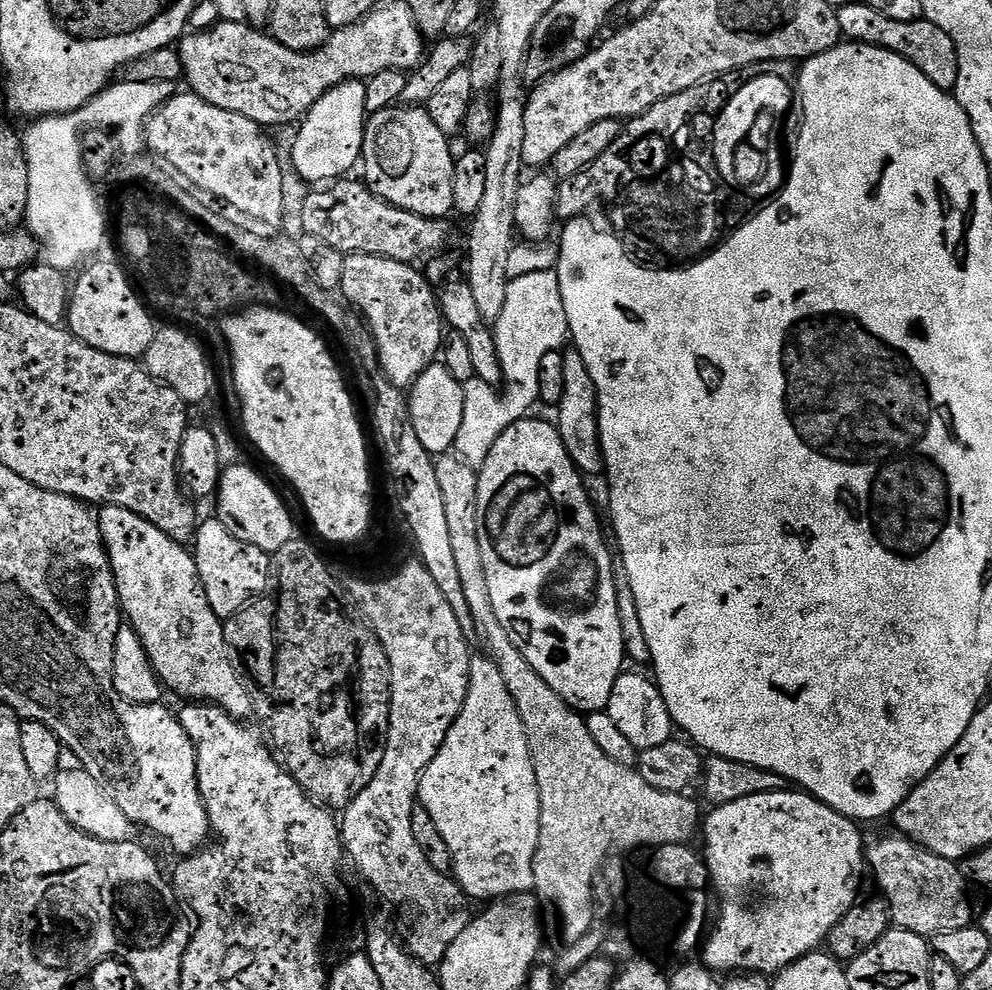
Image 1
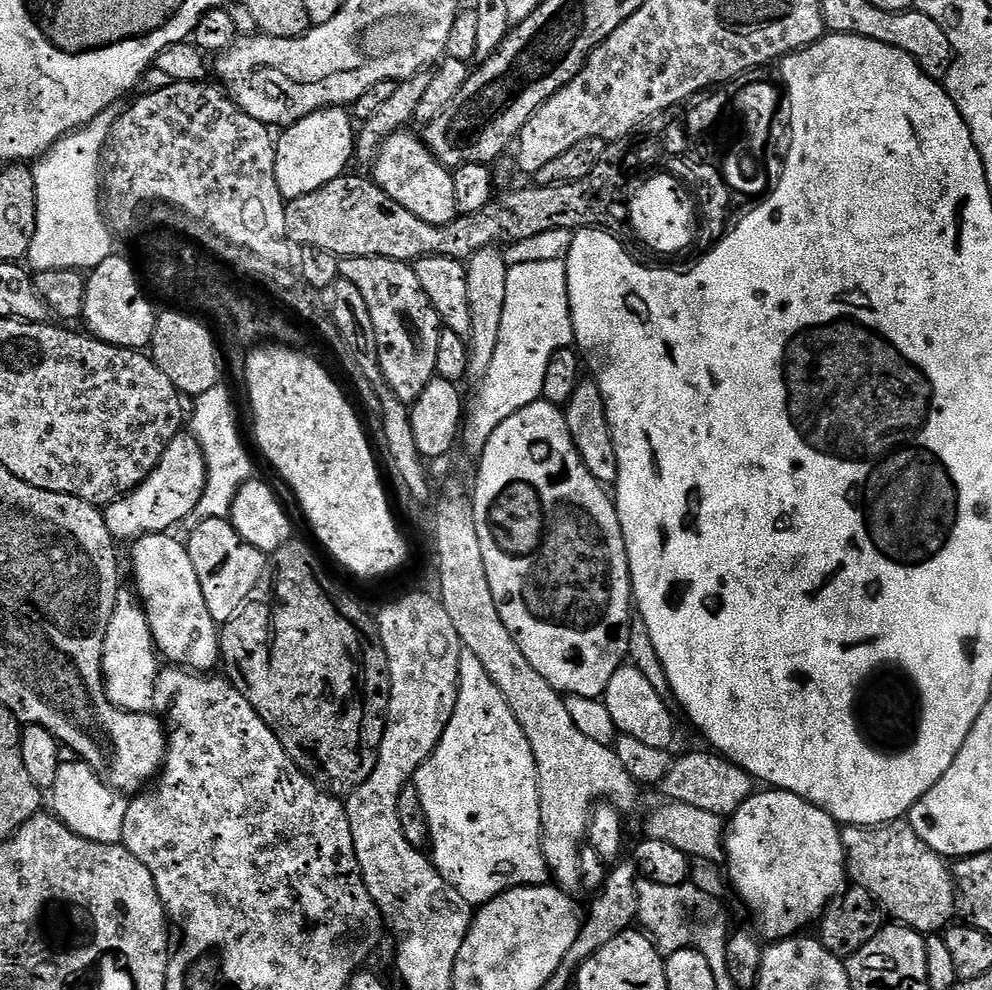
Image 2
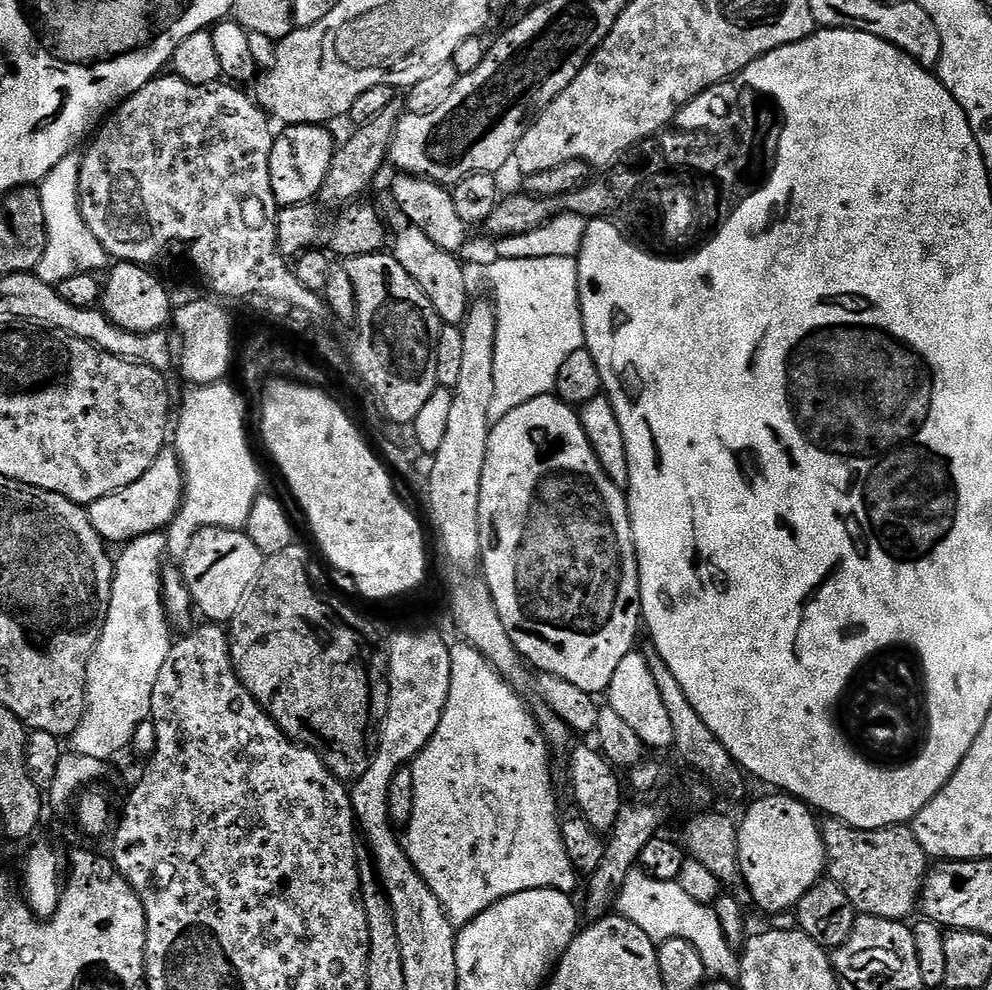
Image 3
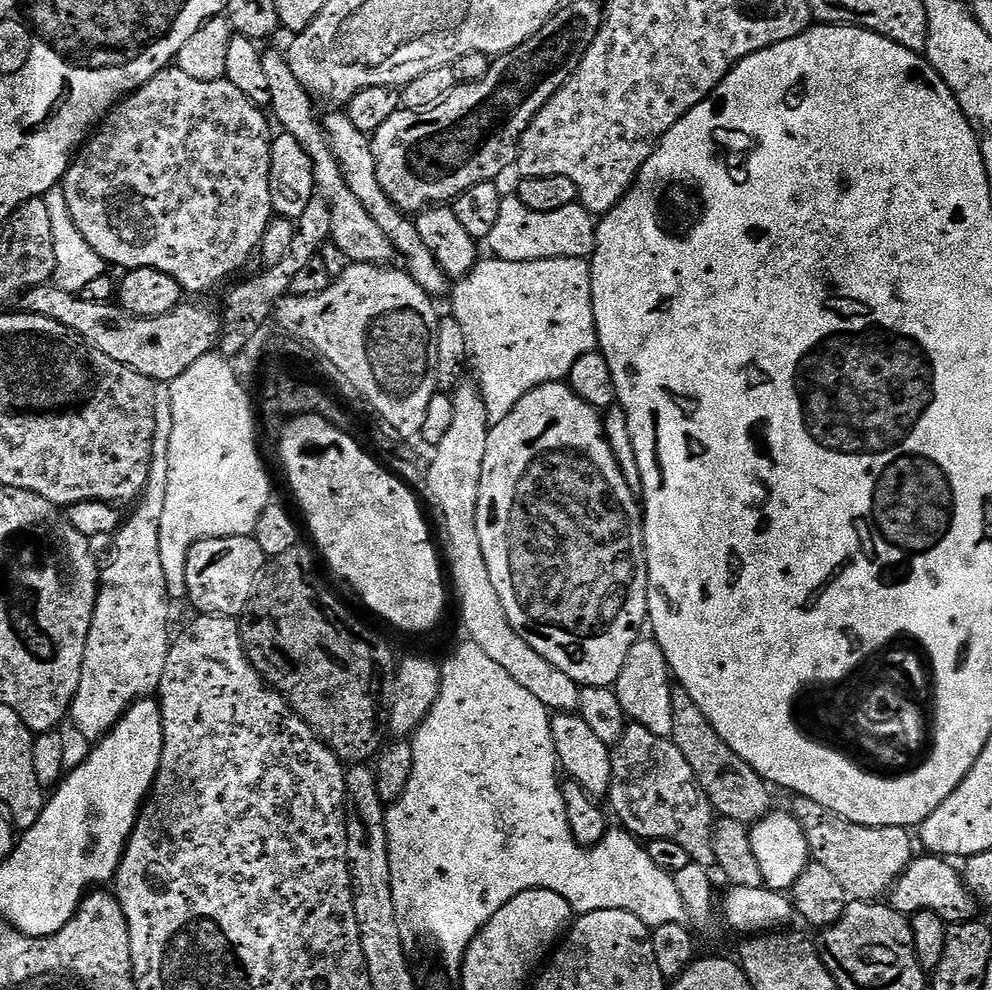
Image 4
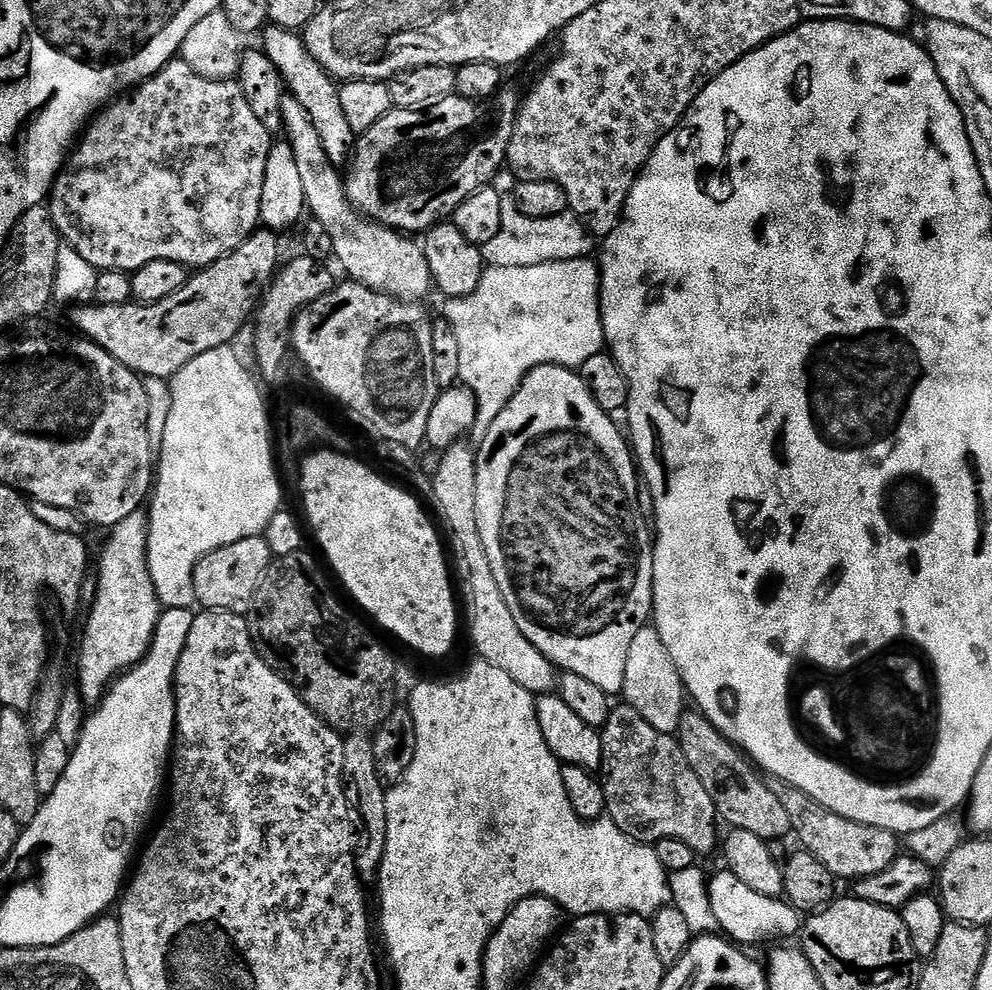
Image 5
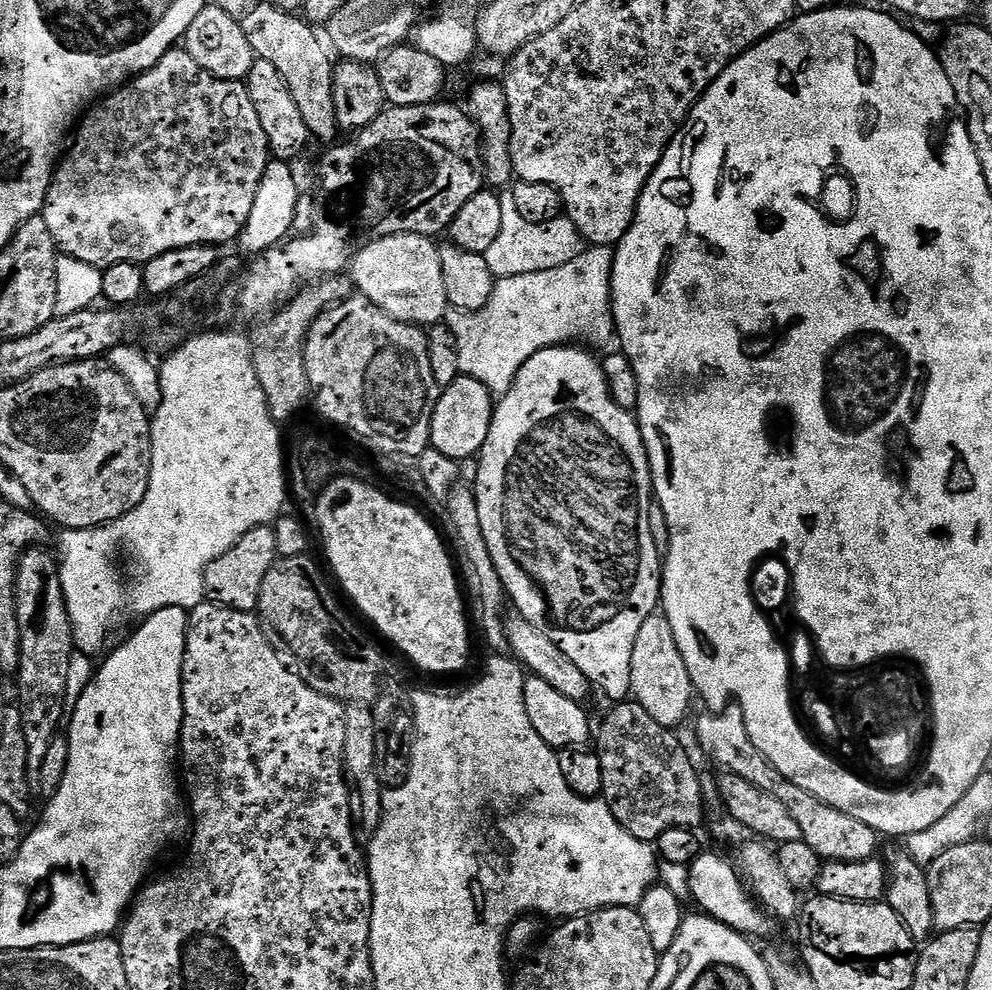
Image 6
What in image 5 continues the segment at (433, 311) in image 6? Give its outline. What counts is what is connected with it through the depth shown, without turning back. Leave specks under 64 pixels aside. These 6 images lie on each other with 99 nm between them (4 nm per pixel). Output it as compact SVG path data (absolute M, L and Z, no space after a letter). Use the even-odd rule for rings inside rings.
M285 95L282 102L282 116L284 118L283 131L288 134L286 142L294 150L294 159L296 159L296 165L298 165L300 177L302 177L304 203L310 216L318 222L322 222L322 225L326 226L327 233L332 237L334 260L337 260L352 275L349 277L355 283L364 284L376 292L385 292L387 296L392 296L396 300L423 301L425 299L423 296L428 291L431 293L434 288L430 266L426 266L423 247L417 241L416 244L412 241L415 239L397 232L395 228L386 228L384 225L376 223L375 220L369 220L361 216L352 207L352 203L348 201L348 196L344 193L345 177L342 175L341 169L332 164L330 158L326 158L326 150L322 146L322 137L318 135L314 122L310 122L310 114L306 114L302 102L298 102L296 96Z

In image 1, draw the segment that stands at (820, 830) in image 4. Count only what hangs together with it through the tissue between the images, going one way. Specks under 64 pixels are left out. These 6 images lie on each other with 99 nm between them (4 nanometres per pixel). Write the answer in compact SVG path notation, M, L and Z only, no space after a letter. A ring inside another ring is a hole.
M902 834L891 835L880 836L867 845L866 868L870 876L872 872L880 887L879 895L892 911L893 925L925 938L969 927L973 923L972 904L968 901L969 885L965 873L956 869L959 868L957 861L921 848Z

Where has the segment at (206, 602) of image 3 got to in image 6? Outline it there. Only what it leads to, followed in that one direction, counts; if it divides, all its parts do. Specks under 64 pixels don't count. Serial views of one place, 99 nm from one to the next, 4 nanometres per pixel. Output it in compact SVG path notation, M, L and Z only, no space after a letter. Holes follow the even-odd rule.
M272 526L255 528L250 530L250 534L242 534L242 538L238 542L234 542L234 546L230 546L230 550L226 550L226 554L222 554L222 558L214 558L214 562L210 562L204 575L205 597L211 603L220 604L224 608L255 613L262 590L262 582L265 580L266 574L270 574L270 566L274 566L277 562L277 550L278 538L274 538L274 527Z

